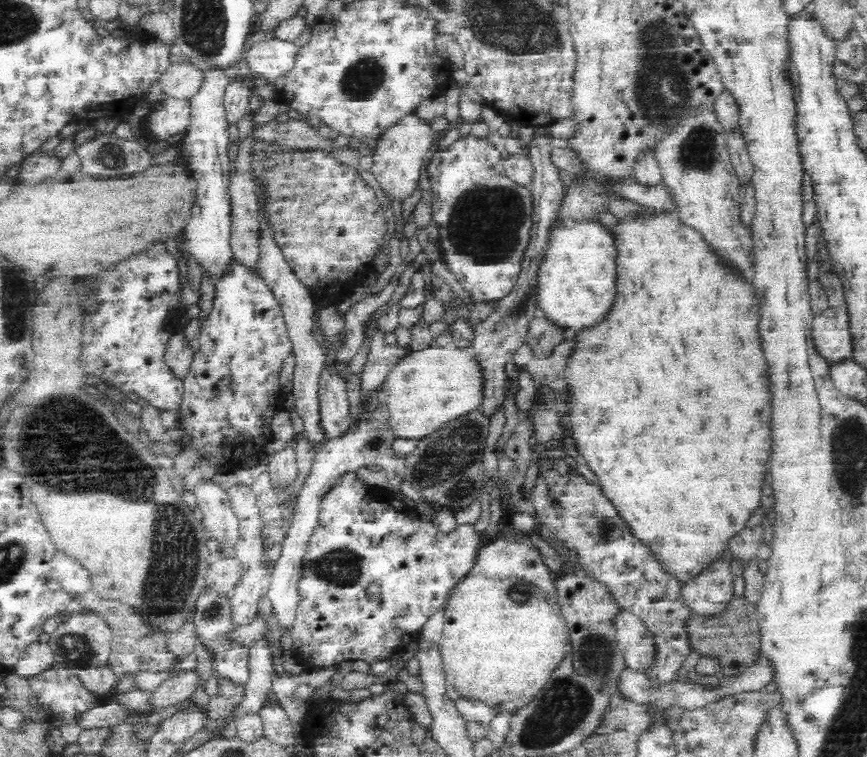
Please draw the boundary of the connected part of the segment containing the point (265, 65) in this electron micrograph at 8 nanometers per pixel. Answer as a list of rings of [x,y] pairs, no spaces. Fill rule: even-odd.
[[[274,37],[270,40],[255,42],[246,50],[248,68],[266,80],[275,81],[294,67],[299,46],[294,42]]]

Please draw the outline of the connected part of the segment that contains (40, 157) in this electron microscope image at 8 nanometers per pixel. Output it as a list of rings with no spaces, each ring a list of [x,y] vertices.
[[[32,152],[23,160],[16,182],[21,184],[40,183],[59,170],[60,159],[52,152]]]

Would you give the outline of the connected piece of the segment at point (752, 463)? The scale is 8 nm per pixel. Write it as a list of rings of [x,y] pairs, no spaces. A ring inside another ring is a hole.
[[[639,207],[638,210],[630,212],[626,218],[617,218],[616,224],[612,226],[610,235],[612,235],[612,243],[614,243],[614,249],[616,249],[616,260],[614,260],[614,266],[616,266],[616,296],[614,296],[614,302],[610,306],[610,310],[604,314],[604,318],[600,322],[596,322],[594,326],[584,328],[577,331],[576,338],[570,348],[570,354],[566,358],[566,366],[561,371],[561,384],[565,388],[565,401],[568,406],[567,424],[570,430],[571,437],[575,442],[578,452],[580,452],[581,462],[584,465],[584,469],[588,472],[592,478],[590,472],[594,472],[598,476],[597,484],[602,484],[602,491],[606,498],[612,500],[612,504],[618,508],[620,516],[630,524],[632,532],[636,537],[642,539],[650,548],[652,552],[667,566],[667,571],[670,574],[676,575],[676,578],[680,581],[688,580],[688,578],[694,578],[696,574],[700,574],[700,570],[704,570],[712,560],[716,560],[718,556],[726,549],[726,543],[728,540],[740,532],[748,520],[748,516],[752,514],[752,510],[758,506],[760,502],[760,484],[764,480],[764,468],[766,468],[766,460],[770,456],[770,390],[768,390],[768,372],[766,372],[766,362],[764,362],[764,356],[762,356],[762,346],[760,346],[760,334],[758,334],[760,315],[759,308],[760,303],[758,300],[758,293],[756,292],[753,283],[741,274],[741,270],[738,270],[734,264],[725,262],[723,258],[717,253],[717,250],[708,244],[707,240],[704,240],[704,235],[695,228],[692,228],[688,224],[684,224],[682,219],[676,213],[670,213],[666,211],[656,211]]]

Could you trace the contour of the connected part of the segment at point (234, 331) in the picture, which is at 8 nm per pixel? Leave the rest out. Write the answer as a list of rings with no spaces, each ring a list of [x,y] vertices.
[[[230,258],[226,268],[222,270],[222,274],[214,279],[214,298],[212,298],[212,308],[210,312],[201,319],[200,332],[196,335],[199,340],[200,348],[193,354],[193,361],[190,365],[190,370],[186,372],[183,378],[183,385],[186,390],[184,392],[184,400],[180,406],[179,412],[179,425],[185,430],[188,435],[193,438],[191,443],[192,448],[199,449],[204,458],[211,456],[220,462],[223,462],[223,470],[234,471],[242,467],[242,460],[255,457],[259,461],[266,457],[265,446],[272,440],[271,423],[276,414],[285,411],[286,399],[280,387],[278,373],[284,364],[284,359],[293,352],[293,346],[287,333],[285,320],[283,319],[283,312],[281,311],[280,303],[276,300],[275,294],[268,288],[263,278],[259,277],[257,267],[244,266],[237,262],[235,258]]]

